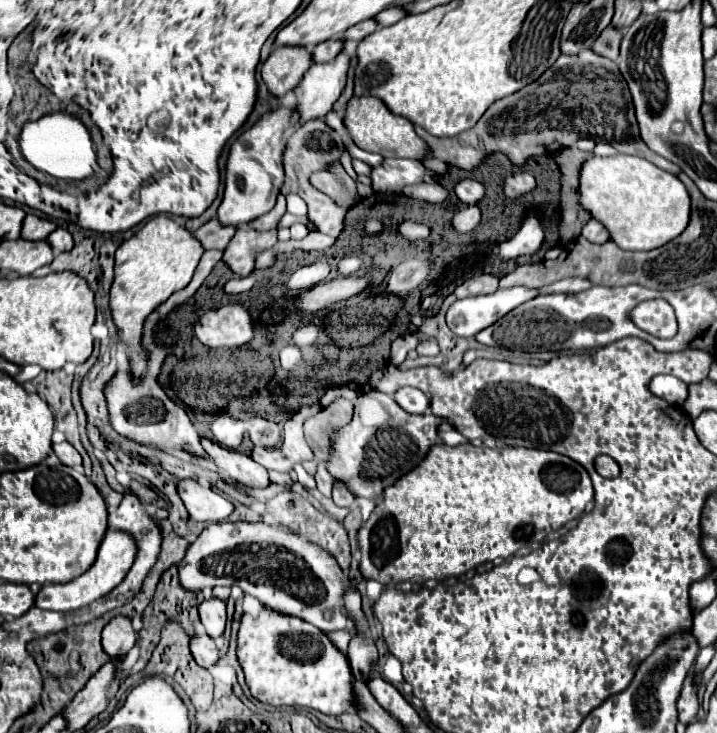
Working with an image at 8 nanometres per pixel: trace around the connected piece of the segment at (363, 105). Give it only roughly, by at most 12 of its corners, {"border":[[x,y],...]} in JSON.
{"border":[[352,96],[344,126],[384,158],[428,156],[404,116],[374,96]]}

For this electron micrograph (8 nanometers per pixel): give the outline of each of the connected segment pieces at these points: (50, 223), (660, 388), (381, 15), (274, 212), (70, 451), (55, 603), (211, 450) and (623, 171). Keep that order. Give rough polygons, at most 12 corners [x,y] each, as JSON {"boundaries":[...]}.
{"boundaries":[[[28,214],[22,238],[46,240],[58,224],[50,218]],[[656,376],[650,390],[670,404],[682,404],[688,388],[680,378]],[[386,8],[374,16],[378,28],[392,26],[406,16],[402,8]],[[280,194],[276,206],[262,220],[254,218],[248,226],[258,230],[276,228],[286,212],[286,200]],[[68,442],[52,444],[62,464],[80,468],[82,458]],[[108,530],[94,564],[42,586],[34,606],[68,612],[116,588],[136,556],[132,536]],[[202,438],[220,472],[248,488],[266,488],[268,470],[248,454]],[[590,156],[582,206],[624,250],[690,222],[678,176],[638,156]]]}

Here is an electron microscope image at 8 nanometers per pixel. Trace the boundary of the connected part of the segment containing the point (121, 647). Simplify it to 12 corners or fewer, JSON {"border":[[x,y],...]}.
{"border":[[114,616],[102,630],[110,658],[124,658],[136,642],[128,616]]}

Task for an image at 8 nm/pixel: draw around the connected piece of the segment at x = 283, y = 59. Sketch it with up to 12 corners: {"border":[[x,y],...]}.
{"border":[[276,48],[262,66],[268,92],[280,100],[310,64],[306,48]]}

